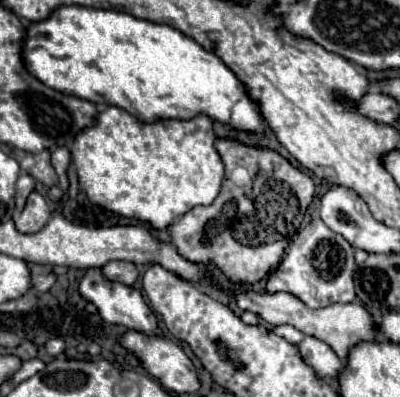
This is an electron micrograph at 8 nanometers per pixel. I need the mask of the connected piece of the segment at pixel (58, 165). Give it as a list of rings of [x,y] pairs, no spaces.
[[[60,146],[52,152],[52,166],[56,174],[60,176],[60,188],[66,192],[68,190],[68,178],[66,178],[66,168],[70,162],[70,150],[66,146]]]

